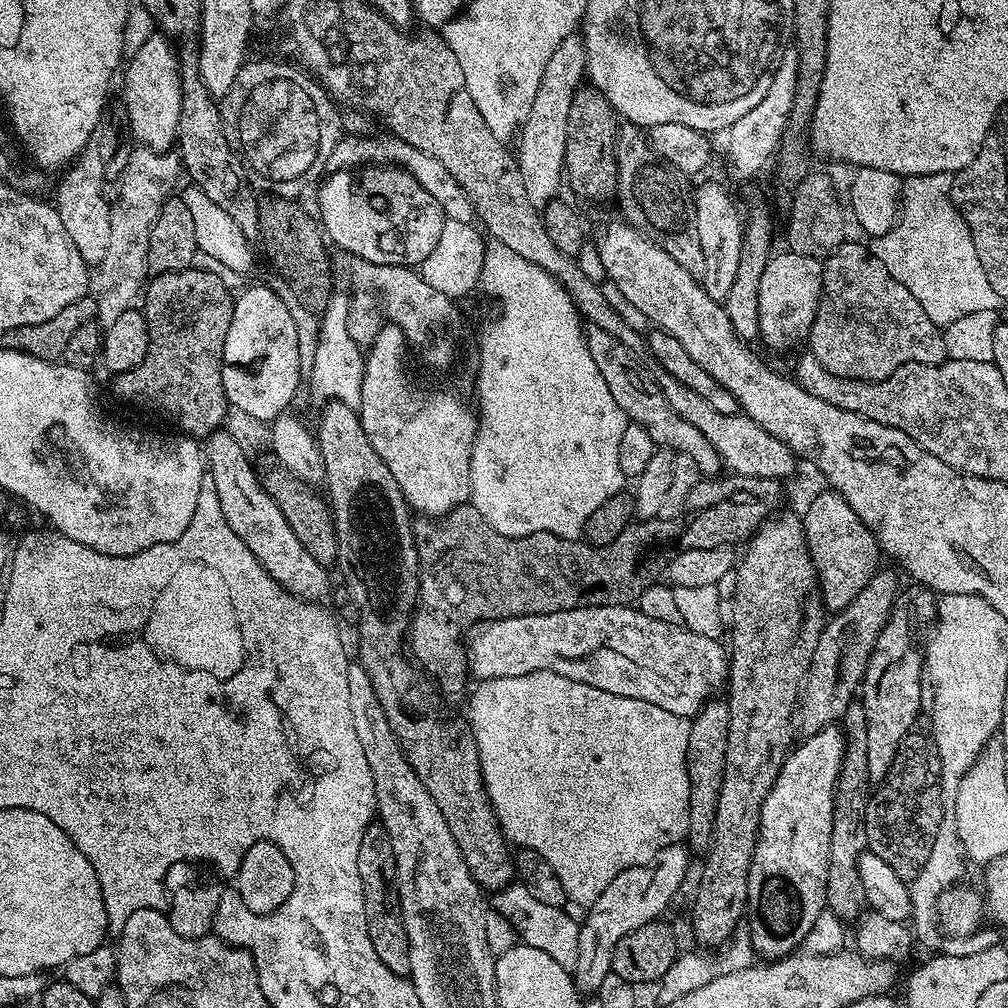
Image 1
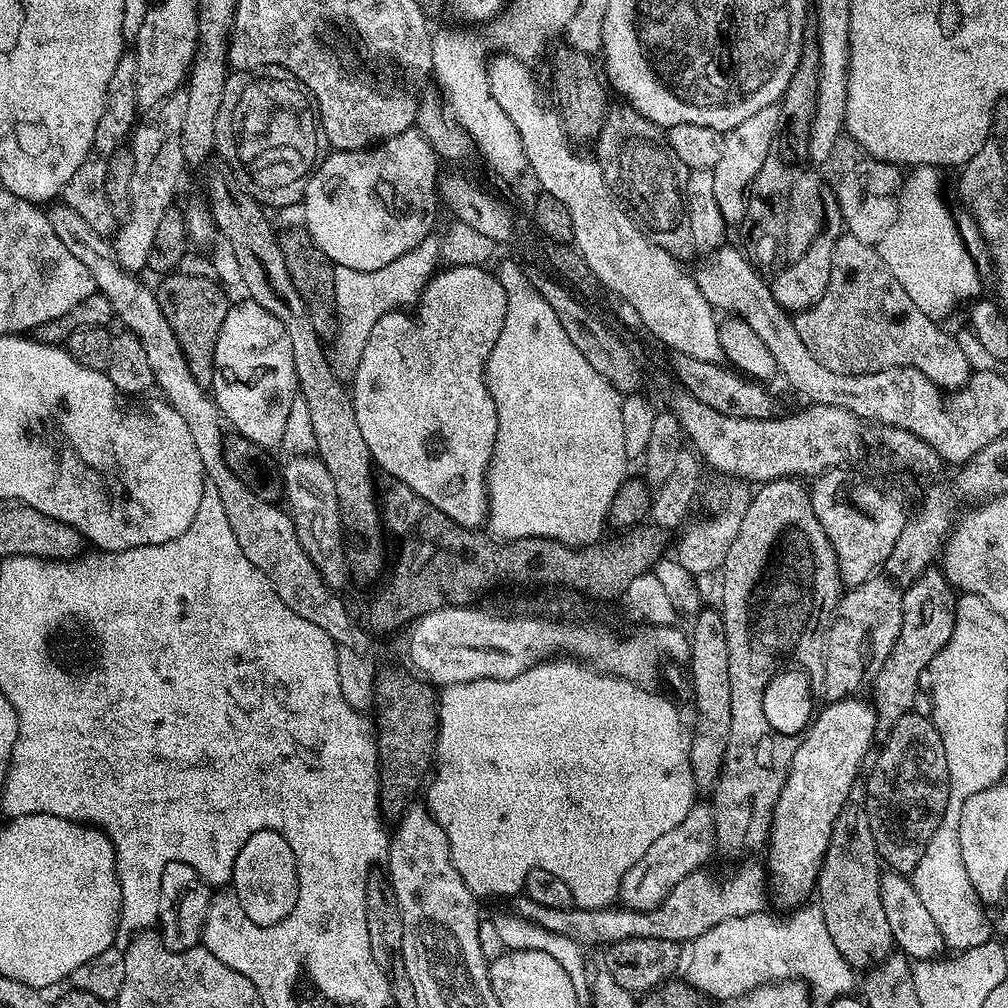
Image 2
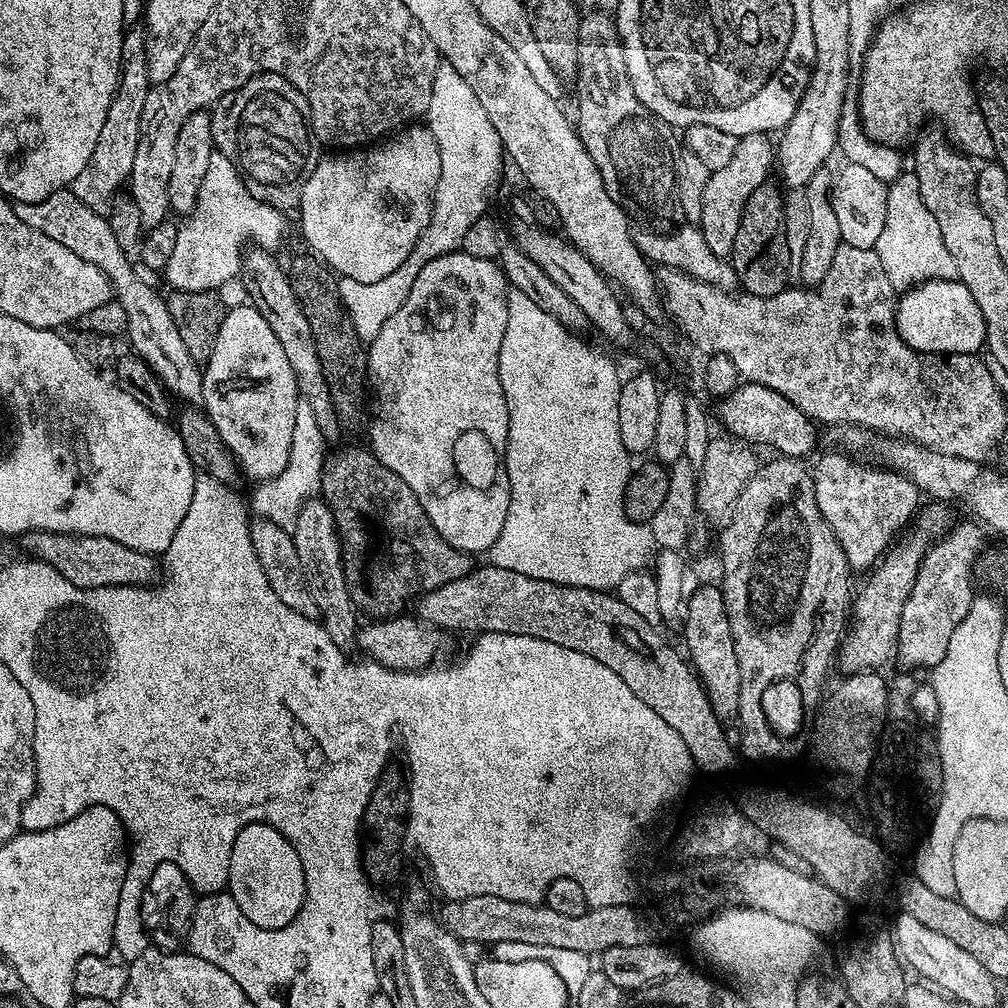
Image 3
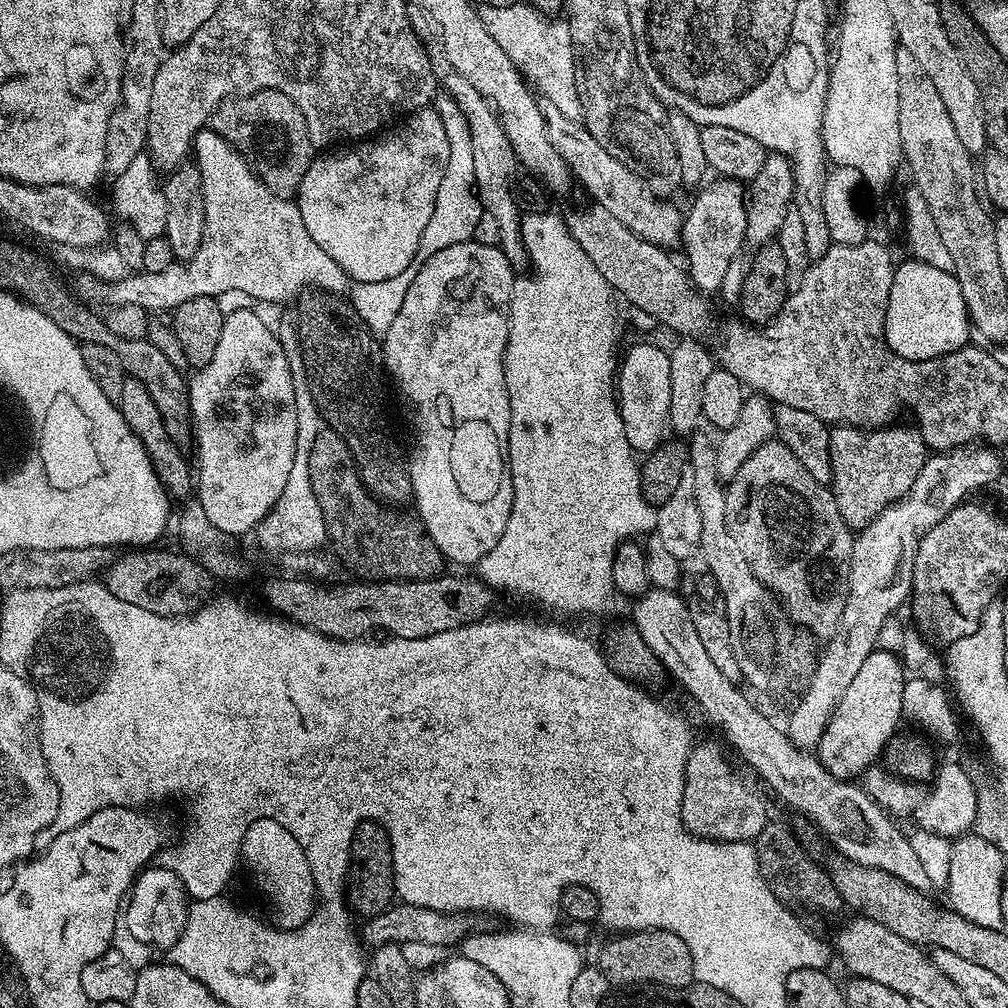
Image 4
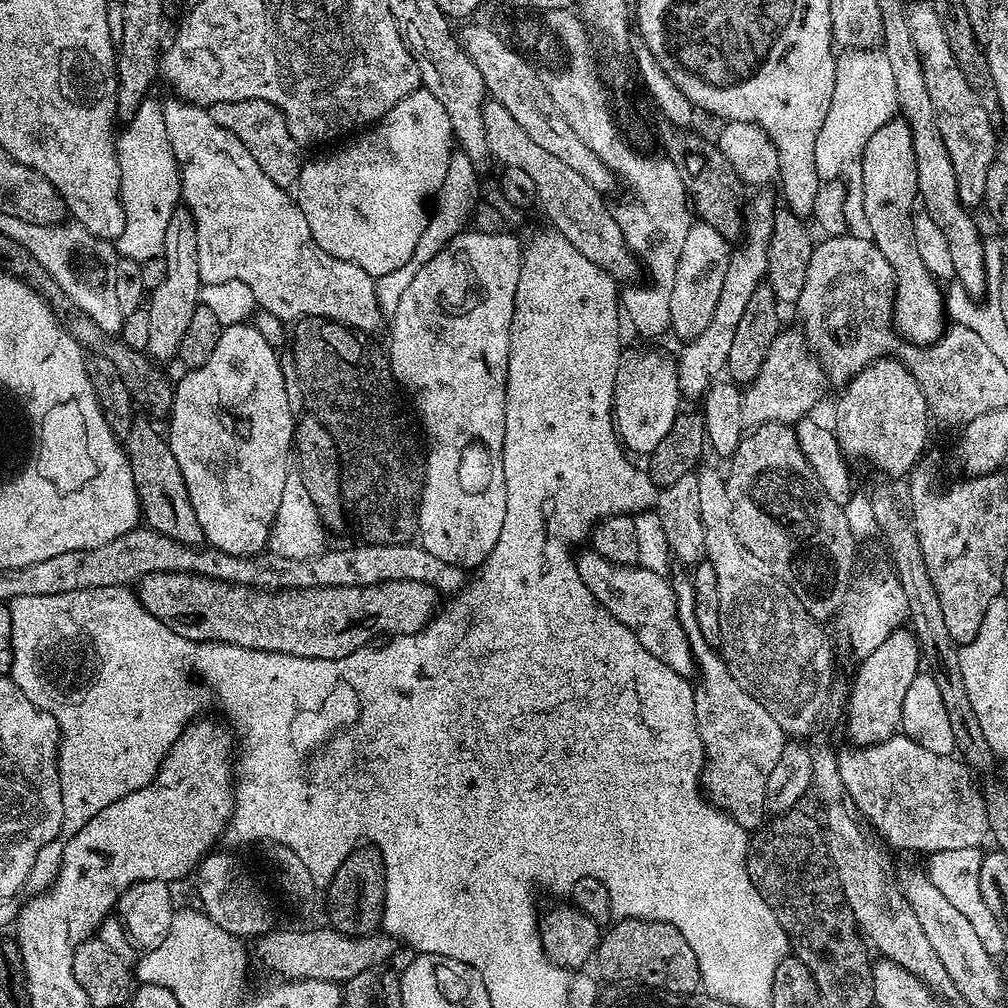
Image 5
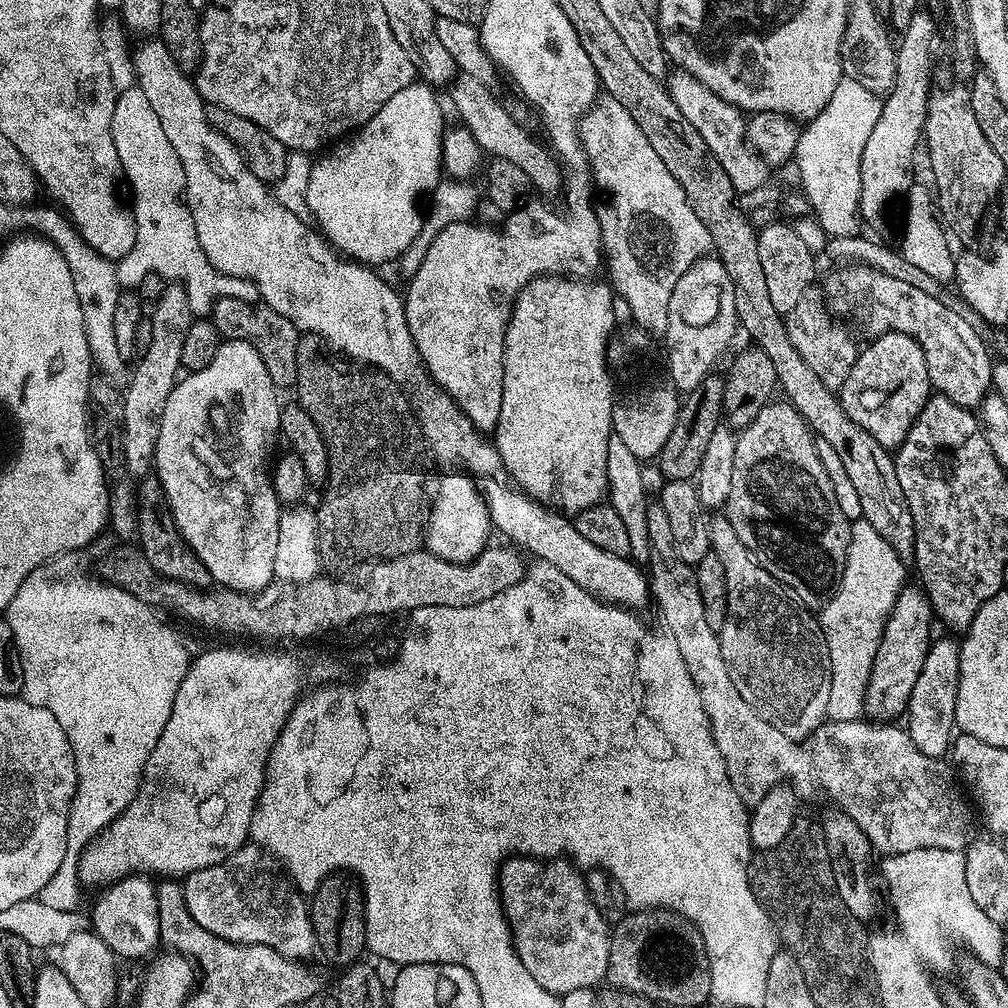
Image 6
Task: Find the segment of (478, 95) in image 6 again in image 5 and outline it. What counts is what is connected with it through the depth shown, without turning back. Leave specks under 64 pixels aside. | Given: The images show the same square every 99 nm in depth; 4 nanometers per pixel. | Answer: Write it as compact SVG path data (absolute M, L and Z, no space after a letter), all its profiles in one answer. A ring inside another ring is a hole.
M489 99L484 105L484 125L486 126L486 138L488 149L493 157L501 160L504 168L517 168L526 170L536 187L536 202L539 211L544 211L544 216L549 225L561 232L582 254L582 258L590 258L594 266L606 270L612 279L617 282L632 282L638 272L638 261L628 251L628 243L624 240L622 230L616 222L611 207L604 205L605 197L582 174L578 174L572 167L566 166L566 162L554 158L554 154L542 150L535 142L530 142L526 130L510 118L510 110L503 108L497 100Z

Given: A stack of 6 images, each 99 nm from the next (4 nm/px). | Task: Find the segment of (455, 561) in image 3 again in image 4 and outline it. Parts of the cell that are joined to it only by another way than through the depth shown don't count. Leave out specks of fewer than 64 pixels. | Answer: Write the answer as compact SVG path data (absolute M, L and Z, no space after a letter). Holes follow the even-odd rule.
M327 426L321 427L320 433L314 438L310 446L310 458L308 459L310 470L310 486L314 490L314 498L318 498L318 506L322 510L322 520L325 523L327 543L332 544L336 551L335 559L345 564L352 572L357 572L357 577L367 578L369 581L379 580L414 580L418 576L432 575L439 568L440 557L428 540L420 534L417 524L411 521L411 515L400 513L403 511L393 510L391 507L382 506L364 488L360 476L356 473L352 463L352 455L342 442L342 438L334 429Z

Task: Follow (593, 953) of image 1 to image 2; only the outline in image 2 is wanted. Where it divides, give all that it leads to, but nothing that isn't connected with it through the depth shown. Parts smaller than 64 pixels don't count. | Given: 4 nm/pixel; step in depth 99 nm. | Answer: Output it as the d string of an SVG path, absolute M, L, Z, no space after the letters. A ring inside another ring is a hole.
M697 802L692 805L690 814L674 830L666 830L662 838L657 838L650 845L650 850L626 870L620 883L619 903L626 908L633 908L641 912L658 906L668 897L670 890L686 878L686 874L694 874L705 867L704 864L711 858L712 852L717 851L716 827L712 817L712 809L707 803Z

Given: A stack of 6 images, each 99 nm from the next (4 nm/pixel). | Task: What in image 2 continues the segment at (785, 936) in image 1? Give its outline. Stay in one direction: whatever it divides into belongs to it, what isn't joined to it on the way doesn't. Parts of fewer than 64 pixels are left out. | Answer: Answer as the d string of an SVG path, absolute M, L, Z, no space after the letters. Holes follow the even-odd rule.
M864 698L833 700L819 709L818 722L803 733L798 750L794 754L794 762L790 762L790 774L786 778L786 786L778 798L772 811L772 831L768 837L766 853L766 871L770 881L770 892L784 904L800 906L815 893L816 880L820 876L820 867L824 864L824 855L832 844L834 822L848 801L848 795L857 787L856 775L865 767L870 753L873 751L872 739L878 735L876 726L876 710Z

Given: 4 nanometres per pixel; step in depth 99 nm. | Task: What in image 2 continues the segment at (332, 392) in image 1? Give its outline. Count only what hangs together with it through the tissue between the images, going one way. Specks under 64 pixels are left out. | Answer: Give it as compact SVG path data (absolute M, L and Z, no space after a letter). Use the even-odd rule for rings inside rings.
M439 235L428 236L417 248L402 254L402 258L394 258L394 262L382 266L382 270L359 272L350 270L350 266L334 267L334 298L340 329L331 345L330 359L341 377L351 377L356 371L362 350L370 338L370 330L374 330L374 322L378 322L382 314L407 309L419 300L424 287L441 267L441 241Z

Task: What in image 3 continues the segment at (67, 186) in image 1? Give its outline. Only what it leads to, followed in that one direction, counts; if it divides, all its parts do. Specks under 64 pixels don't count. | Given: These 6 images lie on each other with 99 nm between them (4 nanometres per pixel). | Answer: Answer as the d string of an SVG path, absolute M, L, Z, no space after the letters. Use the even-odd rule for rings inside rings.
M129 27L124 33L122 58L120 59L120 81L116 84L116 96L106 110L106 123L102 134L98 134L98 146L86 162L86 170L74 178L70 190L94 214L108 216L117 193L121 191L120 183L127 181L134 170L134 154L138 154L138 138L142 130L142 110L146 106L149 88L153 87L150 74L146 70L146 42L143 27Z

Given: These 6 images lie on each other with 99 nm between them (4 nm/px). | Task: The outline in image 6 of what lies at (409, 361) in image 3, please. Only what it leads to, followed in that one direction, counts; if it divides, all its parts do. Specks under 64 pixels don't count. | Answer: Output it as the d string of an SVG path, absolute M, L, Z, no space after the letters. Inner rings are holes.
M572 172L569 176L567 173L566 184L567 180L568 213L565 216L559 216L550 205L540 200L529 199L504 220L499 230L479 222L446 226L430 242L426 258L422 258L422 266L418 266L416 273L407 281L408 293L405 291L402 296L406 326L410 326L420 360L429 377L452 395L456 405L481 430L495 429L502 410L504 335L520 291L537 276L563 274L569 278L592 278L599 268L601 271L606 256L604 235L600 229L597 205L592 205L594 188L589 173ZM459 475L450 477L445 484L443 481L436 499L432 501L431 546L441 556L451 557L452 560L468 560L469 557L479 557L484 551L481 541L490 540L490 532L494 527L492 519L488 517L488 506L477 485L467 475Z

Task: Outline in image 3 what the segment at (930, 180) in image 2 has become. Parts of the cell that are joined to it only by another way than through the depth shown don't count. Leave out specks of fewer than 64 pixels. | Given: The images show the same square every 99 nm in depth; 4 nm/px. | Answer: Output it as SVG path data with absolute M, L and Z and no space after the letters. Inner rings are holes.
M911 170L901 171L900 177L888 184L886 222L875 249L878 258L882 258L886 278L890 278L898 290L913 288L925 280L957 279L954 258L950 258L950 250L946 250L946 242L942 242L942 230L938 230L934 214L930 214L930 210L926 210L926 202L922 202L918 178Z

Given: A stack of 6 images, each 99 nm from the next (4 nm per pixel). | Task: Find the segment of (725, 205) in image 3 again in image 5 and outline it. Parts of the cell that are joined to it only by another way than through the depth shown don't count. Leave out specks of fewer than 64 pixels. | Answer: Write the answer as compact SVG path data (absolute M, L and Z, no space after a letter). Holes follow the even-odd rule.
M703 222L693 223L686 243L682 246L682 258L678 258L678 270L674 274L674 286L670 294L668 323L673 333L681 336L681 341L695 339L710 326L718 298L722 298L722 282L726 282L726 266L730 255L730 241L718 234L714 226Z

